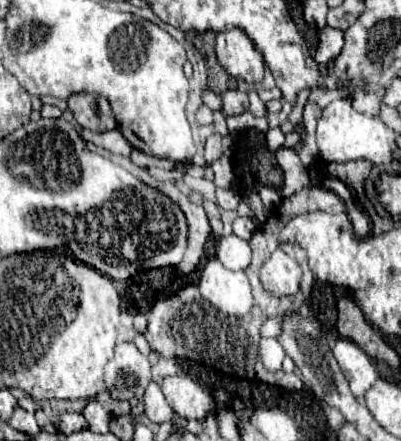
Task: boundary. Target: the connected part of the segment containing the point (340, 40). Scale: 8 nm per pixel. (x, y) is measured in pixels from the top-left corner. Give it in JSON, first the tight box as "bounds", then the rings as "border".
{"bounds":[313,27,344,64],"border":[[[324,27],[320,31],[319,45],[313,58],[317,63],[327,64],[334,57],[338,57],[342,47],[344,47],[344,31],[342,29]]]}

